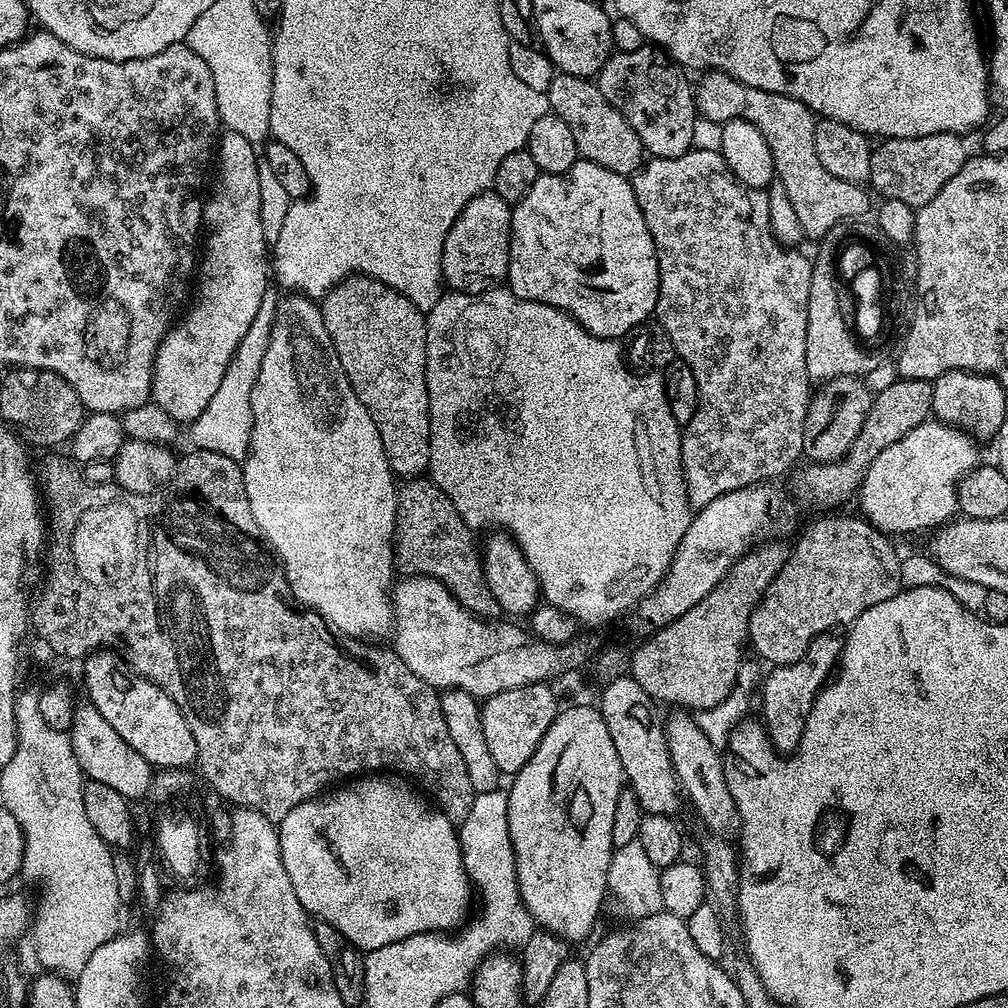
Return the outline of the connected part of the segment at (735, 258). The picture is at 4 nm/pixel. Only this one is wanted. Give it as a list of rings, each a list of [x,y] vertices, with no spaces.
[[[692,148],[684,152],[681,156],[657,156],[648,158],[641,163],[631,177],[632,189],[638,198],[638,206],[642,210],[642,218],[646,218],[646,226],[650,230],[650,238],[656,247],[656,257],[658,258],[658,270],[660,271],[660,293],[656,299],[656,310],[654,313],[655,319],[660,319],[663,335],[668,336],[670,342],[674,342],[674,350],[677,357],[684,361],[686,366],[690,366],[690,370],[694,370],[694,382],[698,382],[698,410],[694,410],[694,418],[690,418],[688,424],[683,425],[680,441],[682,442],[682,462],[684,463],[684,485],[688,491],[688,502],[693,509],[698,510],[702,506],[706,506],[710,502],[714,502],[714,498],[718,498],[722,494],[730,494],[734,490],[742,490],[743,488],[751,488],[753,486],[763,485],[765,482],[772,482],[775,476],[780,476],[796,459],[801,459],[804,456],[804,423],[806,422],[806,414],[808,413],[808,402],[810,399],[810,381],[808,371],[806,370],[806,310],[810,306],[810,282],[812,281],[812,266],[813,261],[808,260],[800,252],[787,252],[786,249],[780,248],[780,244],[776,241],[776,236],[772,233],[772,208],[768,205],[768,192],[762,188],[747,188],[742,182],[738,182],[738,178],[730,170],[730,166],[726,166],[724,157],[719,152],[714,150],[698,150]]]

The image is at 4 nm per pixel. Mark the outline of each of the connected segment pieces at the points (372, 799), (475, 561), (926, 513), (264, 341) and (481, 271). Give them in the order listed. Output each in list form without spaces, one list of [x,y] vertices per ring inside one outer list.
[[[364,774],[359,778],[349,779],[311,800],[294,806],[294,810],[290,810],[290,814],[286,814],[286,818],[279,821],[278,824],[280,857],[286,866],[286,874],[290,874],[290,882],[294,886],[294,894],[298,894],[298,902],[302,902],[309,917],[315,918],[321,924],[334,926],[334,930],[338,930],[338,934],[342,934],[352,945],[365,953],[378,950],[378,946],[390,946],[390,942],[410,938],[419,932],[451,933],[453,930],[459,929],[469,919],[468,907],[471,904],[473,907],[474,904],[474,889],[471,882],[468,881],[468,875],[462,862],[457,825],[453,821],[447,820],[443,812],[429,803],[411,783],[405,782],[403,779],[395,780],[392,776],[395,775]]]
[[[412,478],[408,484],[399,489],[398,507],[396,510],[396,535],[394,537],[394,555],[396,558],[395,571],[401,577],[405,576],[429,576],[435,580],[441,580],[454,594],[454,598],[466,610],[470,610],[475,616],[481,618],[492,618],[500,612],[500,606],[494,594],[490,592],[490,586],[484,577],[483,562],[481,560],[481,549],[472,541],[473,529],[466,526],[462,514],[454,510],[454,502],[442,494],[442,490],[433,484],[428,478]]]
[[[929,418],[923,424],[914,426],[910,434],[906,434],[894,446],[886,446],[864,475],[864,481],[858,489],[858,501],[863,519],[885,534],[892,532],[920,532],[923,528],[939,529],[949,523],[957,515],[956,488],[960,480],[970,470],[981,463],[982,457],[977,441],[961,428],[953,428],[951,424],[943,424],[938,419]]]
[[[268,291],[262,298],[262,306],[258,306],[258,314],[254,314],[254,322],[250,322],[250,330],[246,330],[246,338],[242,338],[242,342],[238,342],[238,350],[232,356],[232,361],[226,366],[226,374],[222,374],[222,383],[218,386],[218,391],[214,393],[214,398],[210,398],[210,406],[206,406],[206,410],[214,410],[216,412],[224,412],[224,426],[230,422],[230,430],[244,430],[244,445],[250,446],[250,438],[252,437],[252,407],[250,406],[250,394],[254,390],[254,382],[258,378],[258,370],[262,366],[262,358],[266,358],[266,346],[270,342],[270,334],[272,333],[272,324],[276,320],[276,310],[278,307],[278,296],[275,291]]]
[[[489,190],[470,198],[454,226],[450,226],[450,234],[446,234],[442,250],[445,285],[457,292],[469,292],[471,296],[501,287],[508,279],[511,229],[512,208],[498,193]]]

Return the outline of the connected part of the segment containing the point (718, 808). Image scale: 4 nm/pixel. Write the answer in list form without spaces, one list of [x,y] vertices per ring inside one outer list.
[[[676,710],[672,717],[667,717],[664,733],[668,735],[668,753],[672,758],[672,765],[676,770],[676,779],[682,785],[683,795],[692,802],[697,814],[704,819],[704,824],[708,827],[707,831],[712,834],[728,834],[728,831],[735,829],[738,824],[736,814],[736,803],[734,794],[730,794],[730,786],[726,782],[726,763],[721,749],[711,744],[706,734],[702,732],[697,724],[697,717],[688,710]]]

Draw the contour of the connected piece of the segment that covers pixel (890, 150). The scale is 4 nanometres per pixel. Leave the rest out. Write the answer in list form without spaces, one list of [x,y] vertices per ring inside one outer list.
[[[939,132],[938,134],[926,134],[922,138],[884,138],[872,149],[870,158],[870,184],[881,192],[884,200],[897,200],[906,202],[914,210],[920,208],[970,158],[970,151],[964,145],[965,137],[954,132]]]

